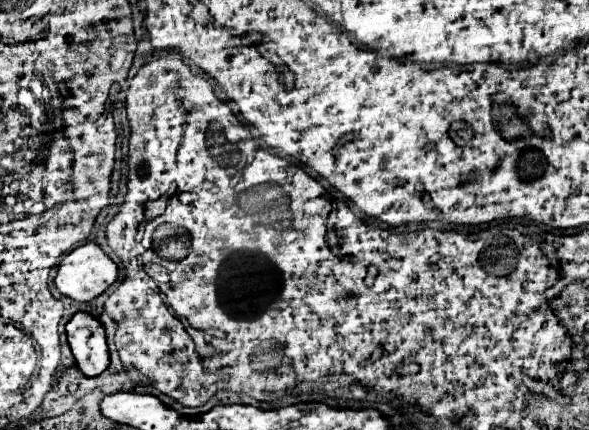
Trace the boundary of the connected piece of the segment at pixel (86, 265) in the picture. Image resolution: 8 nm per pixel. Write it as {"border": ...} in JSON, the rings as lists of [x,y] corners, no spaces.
{"border":[[[86,242],[62,258],[54,284],[60,290],[60,294],[64,294],[64,296],[68,296],[76,302],[90,302],[92,298],[96,298],[104,290],[108,290],[114,284],[116,276],[118,276],[118,266],[102,252],[102,248],[96,242]]]}

